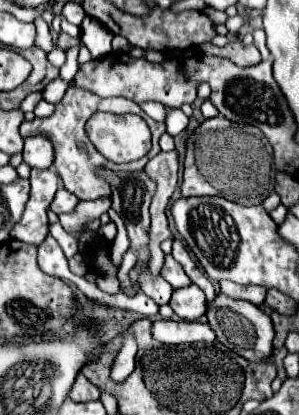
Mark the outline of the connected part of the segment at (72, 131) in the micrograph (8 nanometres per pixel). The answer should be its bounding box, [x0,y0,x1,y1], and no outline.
[19,86,165,200]

